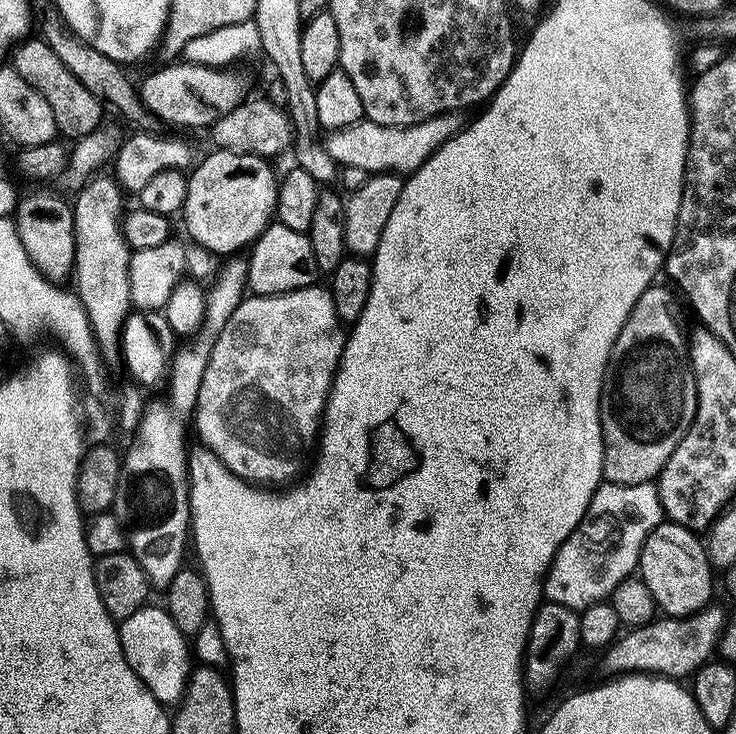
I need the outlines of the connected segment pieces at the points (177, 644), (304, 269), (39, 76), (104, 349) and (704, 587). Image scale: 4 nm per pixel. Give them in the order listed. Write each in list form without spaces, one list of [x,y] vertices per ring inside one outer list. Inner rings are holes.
[[[145,606],[136,614],[118,624],[122,654],[126,654],[126,662],[130,662],[130,670],[142,678],[144,685],[165,706],[179,705],[188,688],[188,680],[194,671],[194,652],[190,647],[189,637],[180,632],[172,620],[169,611],[163,607]]]
[[[279,222],[268,225],[260,239],[252,245],[250,255],[252,257],[246,260],[248,286],[257,296],[285,296],[303,288],[311,288],[317,283],[316,276],[321,275],[308,235],[290,230],[290,226],[282,226]]]
[[[29,38],[15,52],[16,57],[10,60],[11,67],[16,68],[18,74],[22,74],[22,78],[26,78],[26,82],[30,82],[30,86],[34,86],[34,90],[38,90],[42,98],[46,98],[46,102],[50,102],[50,110],[54,110],[54,119],[58,121],[61,137],[69,136],[72,142],[79,142],[101,131],[103,124],[100,123],[104,120],[105,105],[94,94],[90,94],[90,90],[86,90],[82,82],[78,82],[78,78],[70,74],[70,70],[66,70],[58,54],[50,50],[45,40]]]
[[[104,175],[90,180],[79,191],[79,198],[74,202],[74,290],[89,316],[104,363],[111,366],[121,363],[124,324],[134,311],[131,298],[131,260],[134,252],[124,239],[122,221],[126,216],[126,192],[117,179]]]
[[[665,522],[648,535],[646,546],[642,546],[638,576],[650,588],[657,609],[665,617],[683,620],[706,610],[713,603],[718,576],[708,557],[705,541],[701,537],[699,540],[694,533],[692,528]]]

